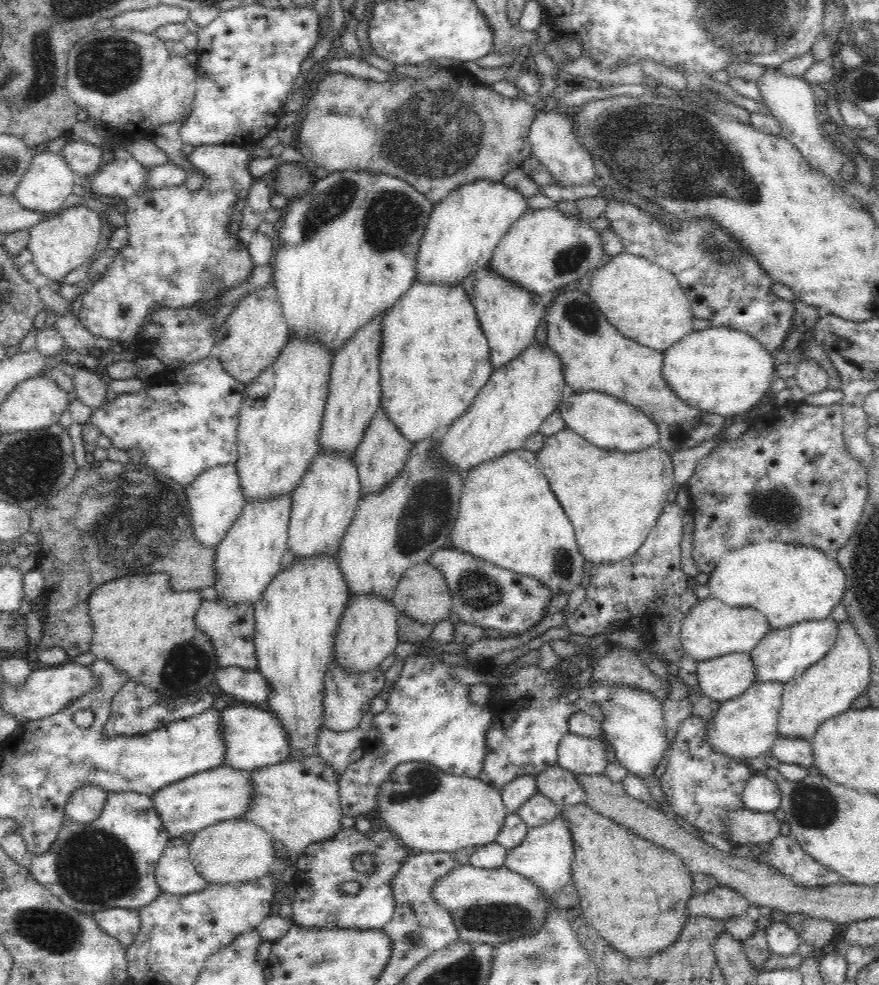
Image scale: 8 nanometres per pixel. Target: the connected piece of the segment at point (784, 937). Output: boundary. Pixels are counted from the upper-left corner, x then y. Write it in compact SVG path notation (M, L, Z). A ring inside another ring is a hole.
M768 918L763 920L760 926L763 927L766 933L767 943L771 952L779 954L780 957L798 953L798 946L801 942L799 933L783 920L773 923Z

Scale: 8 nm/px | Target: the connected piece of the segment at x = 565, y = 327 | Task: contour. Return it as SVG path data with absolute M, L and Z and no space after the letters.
M574 284L566 285L564 290L552 292L544 297L544 316L546 321L547 339L544 345L550 347L550 351L560 360L564 382L574 393L596 391L614 396L635 406L638 410L646 413L659 428L659 446L665 451L676 452L676 450L698 446L700 442L712 438L714 434L722 431L724 417L716 414L706 414L692 405L687 405L678 399L676 393L662 380L660 368L664 354L654 348L640 345L628 337L624 337L612 326L608 319L600 312L598 305L592 298L580 292Z

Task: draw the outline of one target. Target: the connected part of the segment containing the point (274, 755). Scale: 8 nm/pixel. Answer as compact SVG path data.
M244 704L230 706L218 712L221 717L223 742L226 746L222 766L250 772L291 760L289 741L282 723L270 712Z

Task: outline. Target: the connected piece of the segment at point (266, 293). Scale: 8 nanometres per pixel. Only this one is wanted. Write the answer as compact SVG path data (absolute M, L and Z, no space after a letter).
M271 283L237 302L236 308L216 330L214 356L229 376L246 386L276 362L288 341L286 319L282 316L276 288Z

